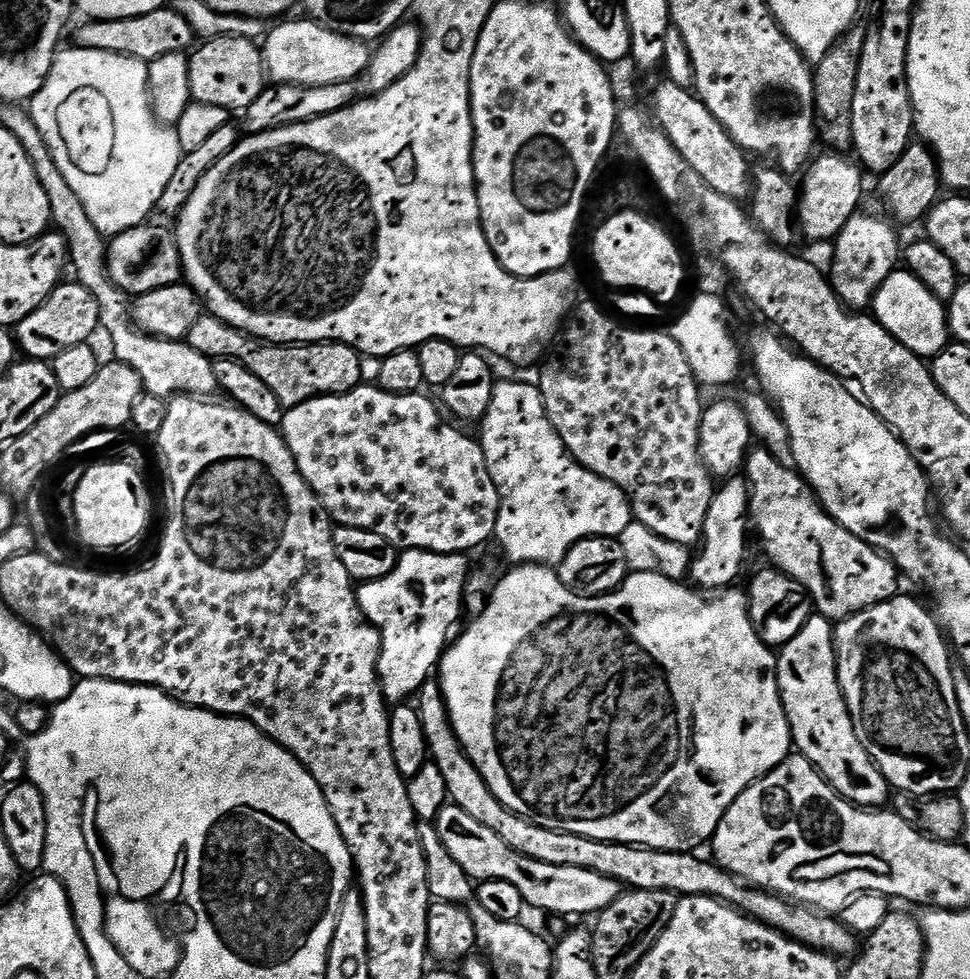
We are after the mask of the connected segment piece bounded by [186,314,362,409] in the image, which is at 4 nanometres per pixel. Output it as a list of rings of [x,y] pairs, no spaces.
[[[201,314],[198,322],[190,326],[186,343],[211,361],[237,360],[239,364],[258,374],[258,378],[262,378],[262,382],[266,382],[266,386],[270,386],[270,390],[278,394],[285,409],[313,400],[315,396],[338,396],[342,392],[359,388],[362,384],[360,380],[362,356],[349,344],[337,342],[299,346],[269,344],[257,340],[255,336],[250,336],[246,332],[231,328],[226,322],[211,314]]]

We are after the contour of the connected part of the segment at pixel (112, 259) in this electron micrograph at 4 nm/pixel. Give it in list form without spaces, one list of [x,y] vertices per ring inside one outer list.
[[[145,222],[111,237],[107,246],[108,277],[115,288],[122,289],[129,297],[144,296],[181,283],[184,268],[180,264],[176,237],[169,229],[167,232],[164,228],[155,228],[152,222]]]

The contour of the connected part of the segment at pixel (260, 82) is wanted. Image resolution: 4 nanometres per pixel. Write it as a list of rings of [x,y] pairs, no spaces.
[[[233,36],[204,40],[201,45],[188,56],[193,101],[229,110],[247,110],[266,87],[263,51],[253,41]]]

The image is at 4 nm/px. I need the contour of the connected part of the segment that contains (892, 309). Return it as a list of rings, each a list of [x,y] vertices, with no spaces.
[[[897,270],[882,282],[882,286],[872,299],[871,315],[902,346],[921,358],[934,358],[950,343],[950,325],[945,301],[939,300],[919,278],[907,270]]]

